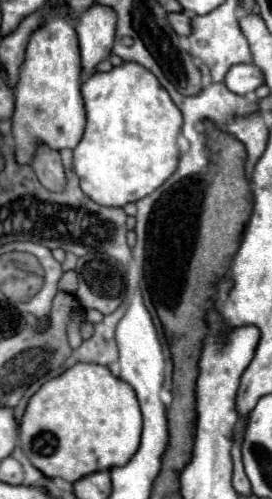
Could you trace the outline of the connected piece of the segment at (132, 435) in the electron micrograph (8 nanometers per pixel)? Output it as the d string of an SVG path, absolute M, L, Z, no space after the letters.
M75 363L63 375L47 381L29 401L21 419L21 449L27 459L45 475L61 477L69 483L91 475L93 471L123 467L133 457L141 441L141 409L133 387L123 379L115 377L107 367L97 363Z

